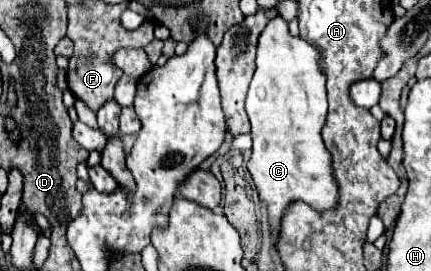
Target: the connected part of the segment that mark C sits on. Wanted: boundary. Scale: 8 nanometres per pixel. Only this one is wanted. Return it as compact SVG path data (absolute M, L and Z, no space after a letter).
M282 16L272 18L260 34L258 52L256 52L256 72L250 82L246 112L252 124L252 156L248 162L248 170L258 186L260 198L268 202L272 236L278 236L280 218L290 200L304 200L306 204L328 210L338 202L338 186L330 174L330 154L322 142L322 126L326 122L328 102L326 102L326 74L320 68L320 52L300 36L292 36L288 30L288 22Z

